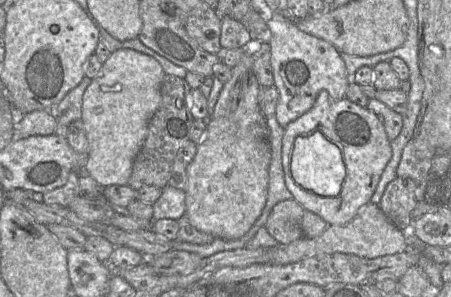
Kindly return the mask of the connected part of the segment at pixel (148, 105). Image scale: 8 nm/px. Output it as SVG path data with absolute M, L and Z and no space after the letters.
M119 49L113 52L111 56L103 63L99 74L97 75L97 77L92 79L91 84L87 87L86 91L84 92L81 121L83 122L86 137L88 140L88 154L82 174L86 174L92 177L102 189L110 185L128 185L134 160L146 140L149 122L160 106L161 85L165 75L166 74L162 66L153 57L132 49Z

